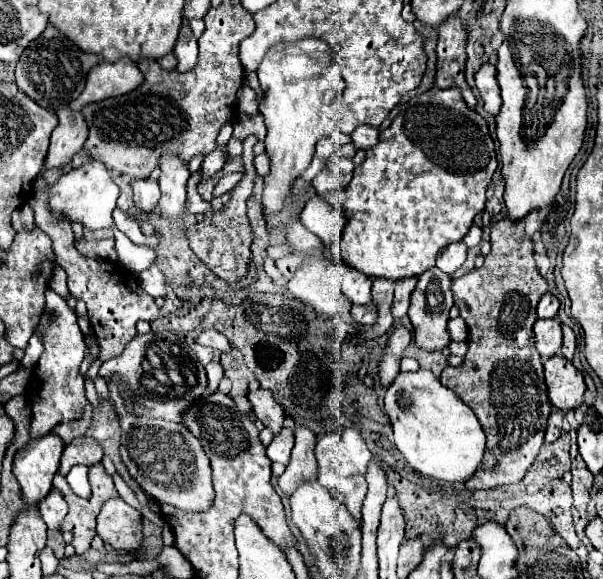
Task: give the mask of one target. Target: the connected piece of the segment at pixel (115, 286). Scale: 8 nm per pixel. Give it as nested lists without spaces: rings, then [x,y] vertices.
[[[48,188],[46,190],[36,190],[32,192],[32,196],[28,198],[28,204],[34,210],[36,216],[36,226],[46,232],[52,240],[52,248],[54,248],[54,256],[56,256],[56,264],[62,266],[68,274],[68,290],[74,298],[84,300],[86,308],[88,308],[88,318],[92,324],[92,330],[98,338],[98,346],[100,346],[100,354],[98,360],[106,362],[114,356],[118,356],[124,346],[130,342],[132,336],[136,336],[136,322],[138,320],[156,320],[160,316],[158,306],[154,304],[154,298],[148,296],[142,288],[140,288],[140,280],[134,272],[130,272],[128,268],[120,266],[120,264],[112,264],[112,262],[104,262],[104,260],[92,260],[86,258],[82,252],[76,250],[74,246],[75,235],[71,224],[68,222],[60,222],[56,218],[52,218],[52,214],[48,214]]]

